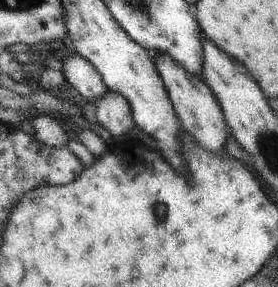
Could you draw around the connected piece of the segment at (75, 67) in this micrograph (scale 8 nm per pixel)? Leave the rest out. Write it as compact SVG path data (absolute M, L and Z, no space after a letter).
M79 53L65 58L62 71L66 78L66 88L75 88L86 100L95 103L108 91L108 86L91 61Z

